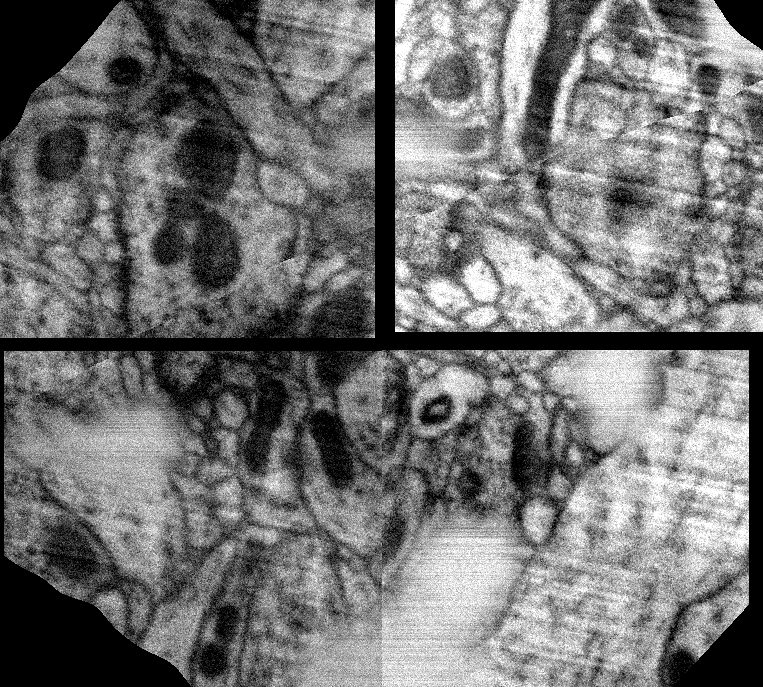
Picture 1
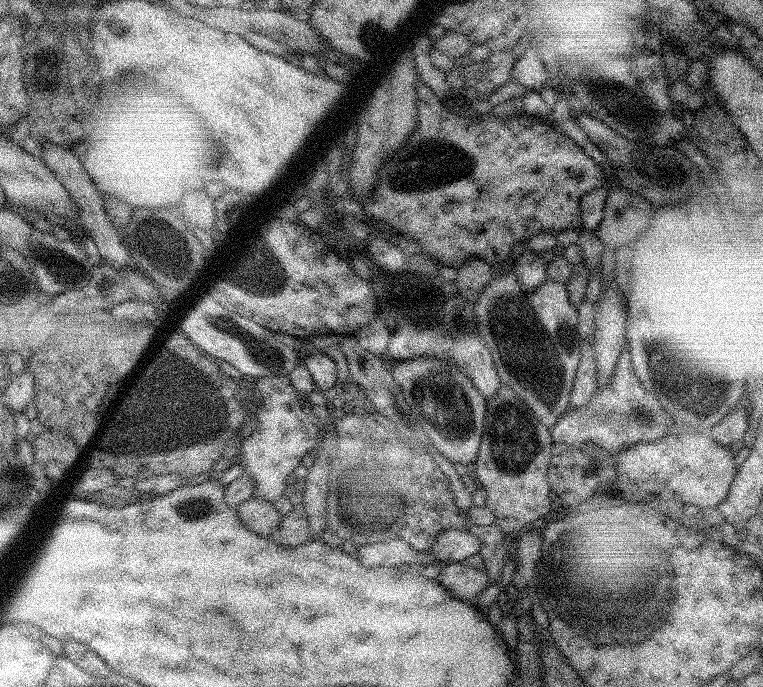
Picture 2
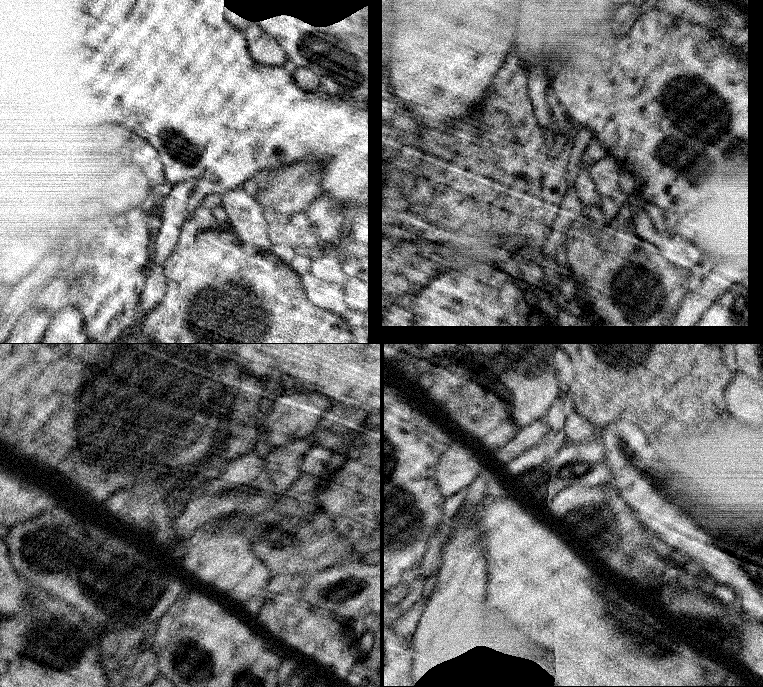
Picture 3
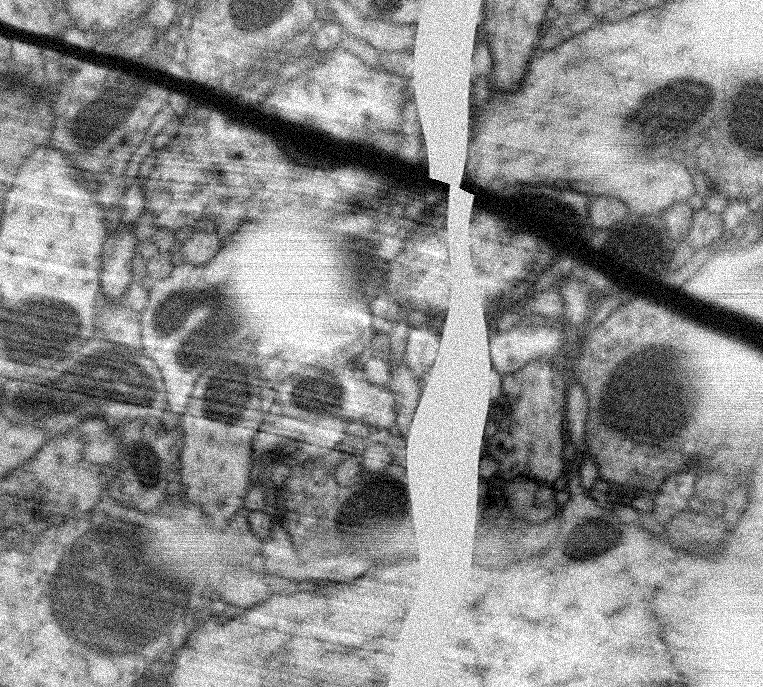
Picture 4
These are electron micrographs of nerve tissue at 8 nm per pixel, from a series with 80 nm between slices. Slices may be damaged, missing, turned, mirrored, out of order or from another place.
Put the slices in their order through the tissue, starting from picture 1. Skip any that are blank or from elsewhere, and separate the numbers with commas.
1, 3, 4, 2

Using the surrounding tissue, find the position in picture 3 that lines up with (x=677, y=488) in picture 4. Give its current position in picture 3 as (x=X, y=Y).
(x=258, y=233)

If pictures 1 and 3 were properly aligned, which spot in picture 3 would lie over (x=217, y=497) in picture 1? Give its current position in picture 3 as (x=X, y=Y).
(x=135, y=669)

